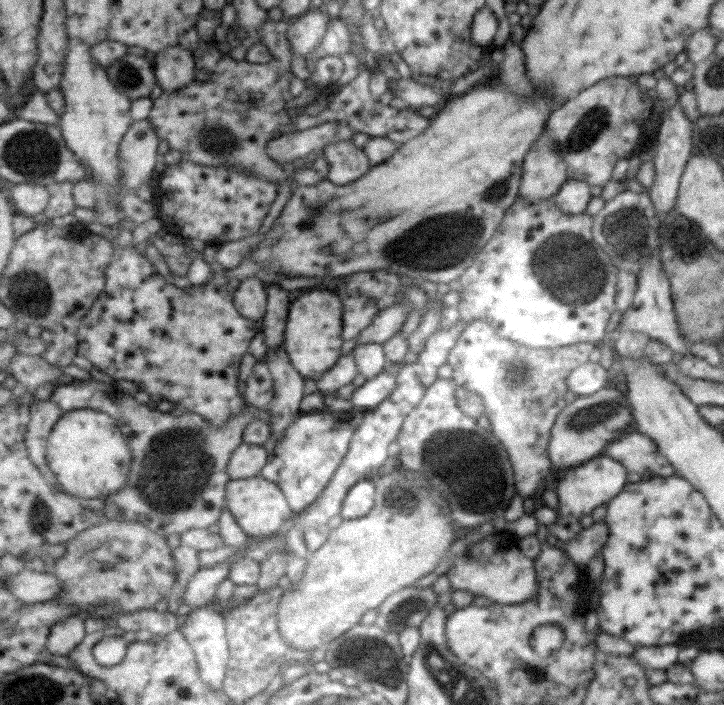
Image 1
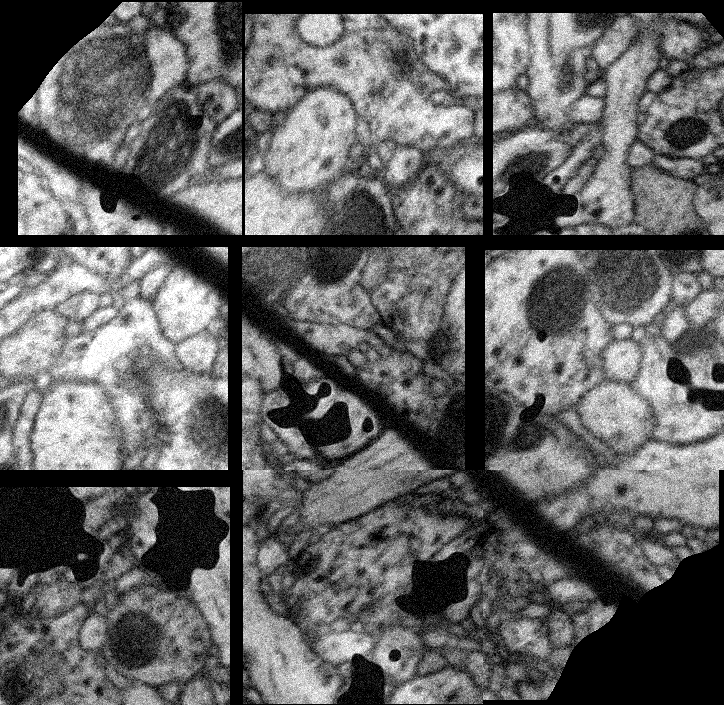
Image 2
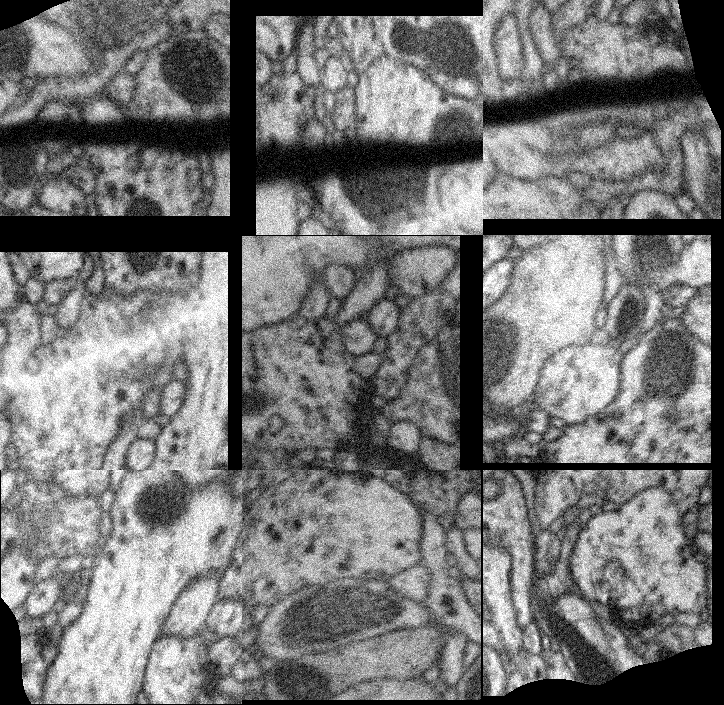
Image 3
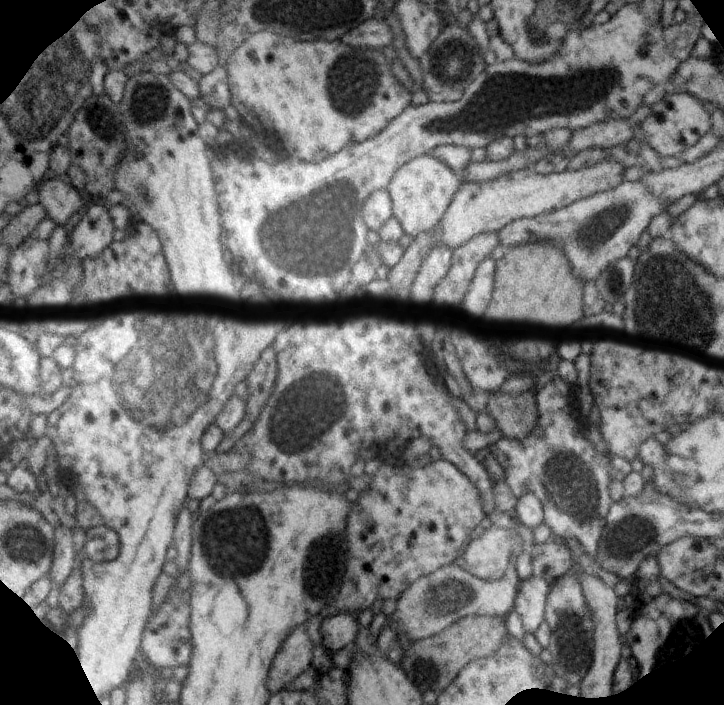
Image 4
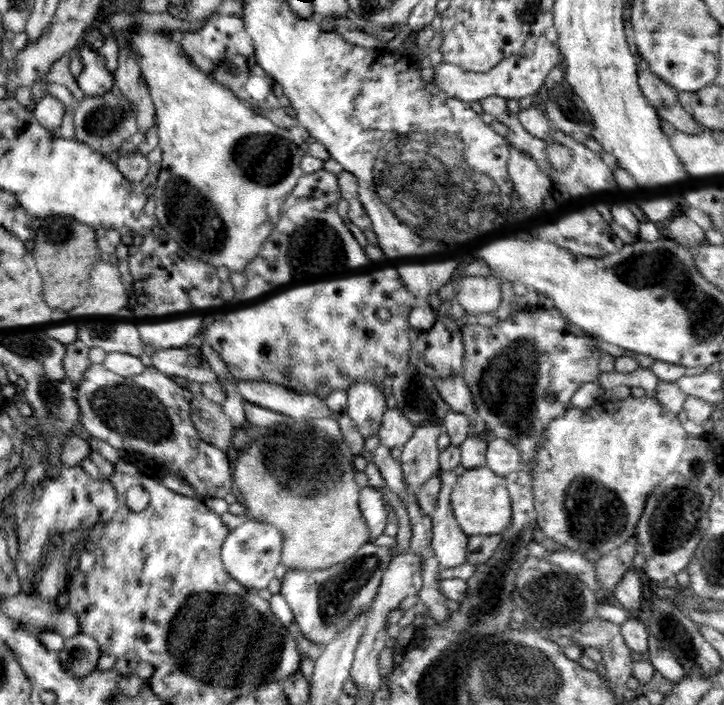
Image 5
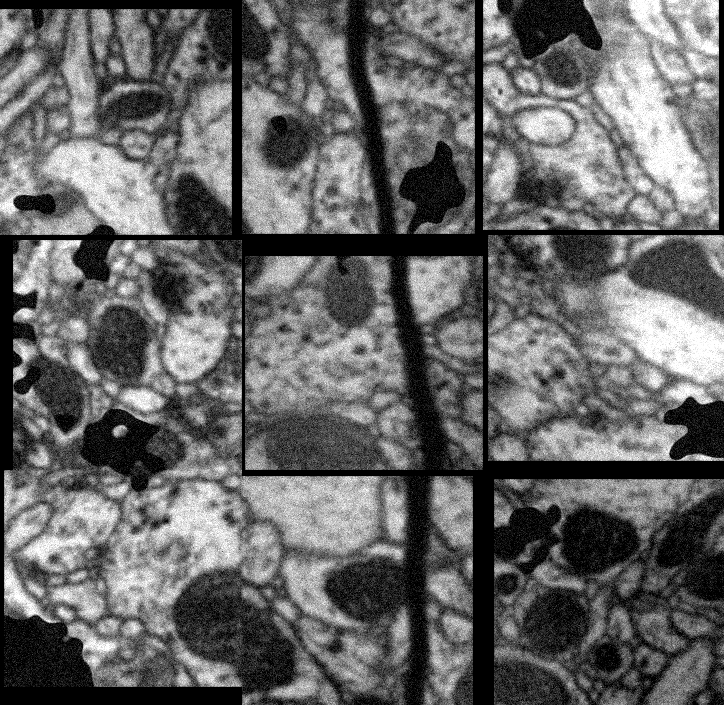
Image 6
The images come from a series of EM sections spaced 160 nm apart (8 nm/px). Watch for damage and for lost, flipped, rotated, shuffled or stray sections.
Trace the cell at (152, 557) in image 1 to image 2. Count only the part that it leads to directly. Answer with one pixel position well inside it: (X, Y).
(34, 347)

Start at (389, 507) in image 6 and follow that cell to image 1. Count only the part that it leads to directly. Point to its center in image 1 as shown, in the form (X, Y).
(362, 498)

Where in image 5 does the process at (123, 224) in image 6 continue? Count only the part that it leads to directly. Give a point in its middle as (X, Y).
(10, 149)

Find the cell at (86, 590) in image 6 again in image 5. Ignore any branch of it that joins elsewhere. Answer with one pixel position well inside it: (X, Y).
(29, 610)

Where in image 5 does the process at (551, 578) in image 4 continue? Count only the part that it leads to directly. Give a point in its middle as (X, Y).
(75, 362)

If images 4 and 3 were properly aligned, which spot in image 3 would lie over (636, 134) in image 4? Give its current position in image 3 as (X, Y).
(697, 176)

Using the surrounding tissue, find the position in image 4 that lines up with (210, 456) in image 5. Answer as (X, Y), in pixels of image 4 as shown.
(548, 401)

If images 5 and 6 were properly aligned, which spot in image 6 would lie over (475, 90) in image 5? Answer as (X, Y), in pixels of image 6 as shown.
(458, 55)

